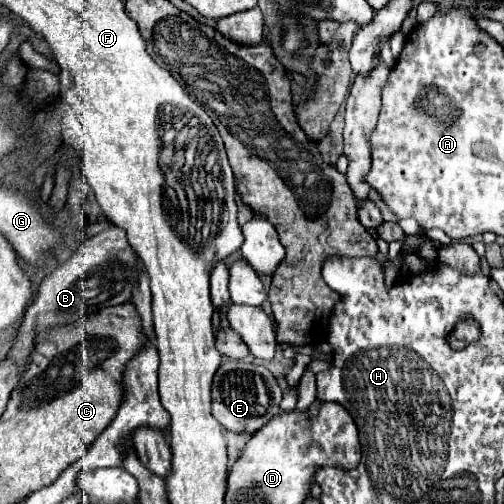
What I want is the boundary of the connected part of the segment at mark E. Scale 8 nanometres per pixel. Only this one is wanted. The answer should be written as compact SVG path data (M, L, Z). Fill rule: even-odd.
M224 360L218 368L212 384L212 414L214 418L234 434L254 434L274 416L280 414L282 390L274 374L248 360Z

